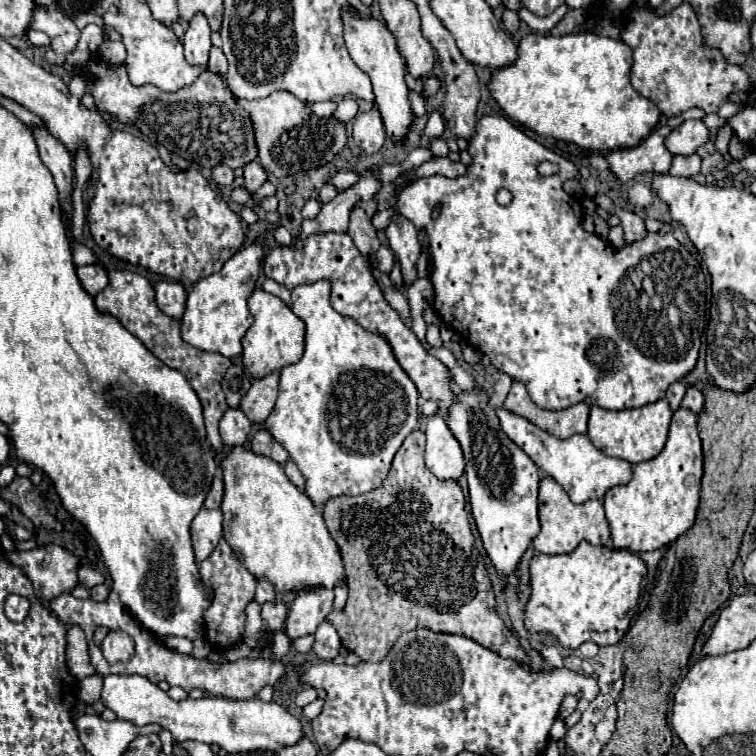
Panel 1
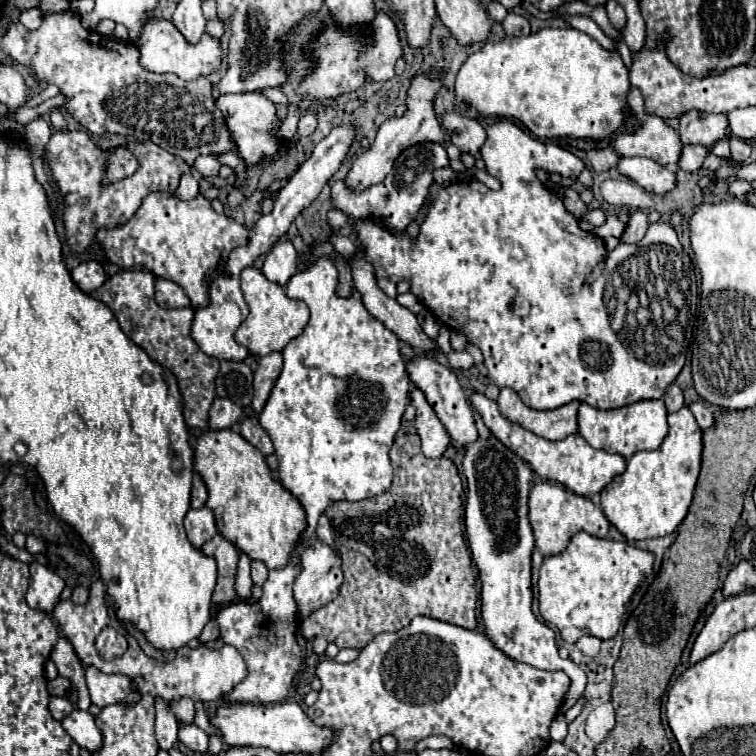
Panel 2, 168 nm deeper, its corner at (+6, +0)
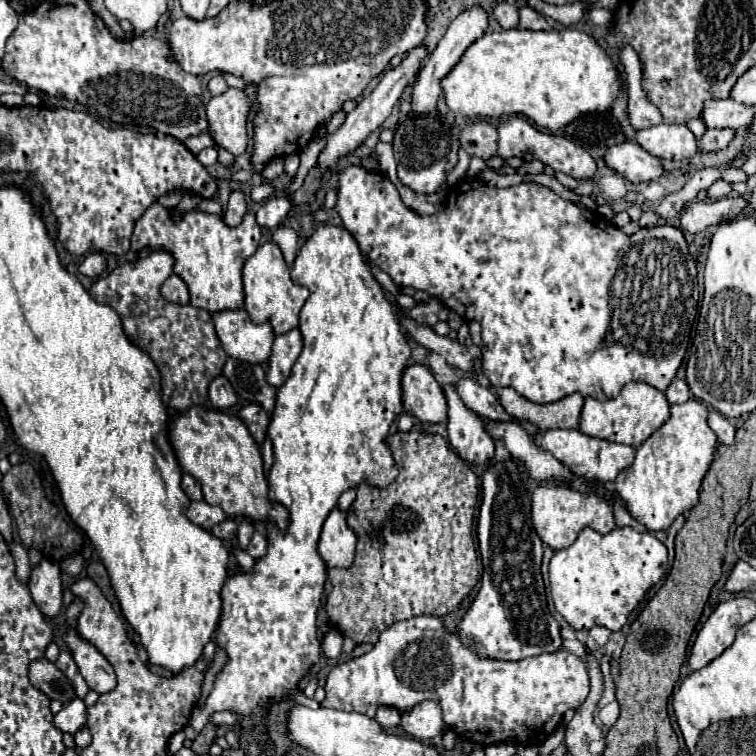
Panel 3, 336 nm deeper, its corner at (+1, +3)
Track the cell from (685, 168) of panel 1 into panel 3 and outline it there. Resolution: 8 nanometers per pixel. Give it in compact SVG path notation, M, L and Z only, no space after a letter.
M706 130L704 136L698 140L698 148L702 152L716 152L722 150L730 144L730 140L734 138L734 130Z

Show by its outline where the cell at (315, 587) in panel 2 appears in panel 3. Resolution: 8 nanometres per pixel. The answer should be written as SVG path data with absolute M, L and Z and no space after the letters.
M334 508L326 518L318 540L320 558L324 560L326 568L350 568L354 562L354 546L356 536L346 526L346 514Z

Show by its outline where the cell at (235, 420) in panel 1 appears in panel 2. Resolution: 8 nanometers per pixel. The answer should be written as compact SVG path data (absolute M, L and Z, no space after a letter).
M215 397L209 409L209 427L211 429L227 429L241 419L241 407L237 407L229 399Z

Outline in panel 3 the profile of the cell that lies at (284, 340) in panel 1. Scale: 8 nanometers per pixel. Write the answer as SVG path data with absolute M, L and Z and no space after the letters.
M264 244L256 250L254 256L250 256L242 270L244 280L244 308L250 314L250 320L254 324L270 322L274 328L274 334L280 336L282 332L290 332L290 328L298 326L298 314L302 310L302 304L308 300L308 288L298 286L290 280L290 268L286 266L282 252L276 244Z

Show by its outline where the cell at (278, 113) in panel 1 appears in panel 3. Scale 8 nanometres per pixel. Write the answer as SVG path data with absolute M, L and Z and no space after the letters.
M230 88L206 104L210 134L220 148L226 148L236 156L244 154L248 148L246 122L250 106L250 98L238 88Z

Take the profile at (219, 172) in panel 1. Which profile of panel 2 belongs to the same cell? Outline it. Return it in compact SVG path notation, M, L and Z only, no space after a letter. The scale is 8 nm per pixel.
M199 155L193 163L193 167L203 175L203 177L217 177L221 163L217 163L215 155Z

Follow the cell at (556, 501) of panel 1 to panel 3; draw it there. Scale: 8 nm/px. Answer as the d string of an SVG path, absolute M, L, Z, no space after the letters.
M540 484L534 490L532 522L534 522L534 528L536 528L538 536L542 538L542 542L548 544L554 552L572 546L584 528L594 528L600 534L608 534L610 530L614 530L612 506L602 496L578 492L564 484Z

